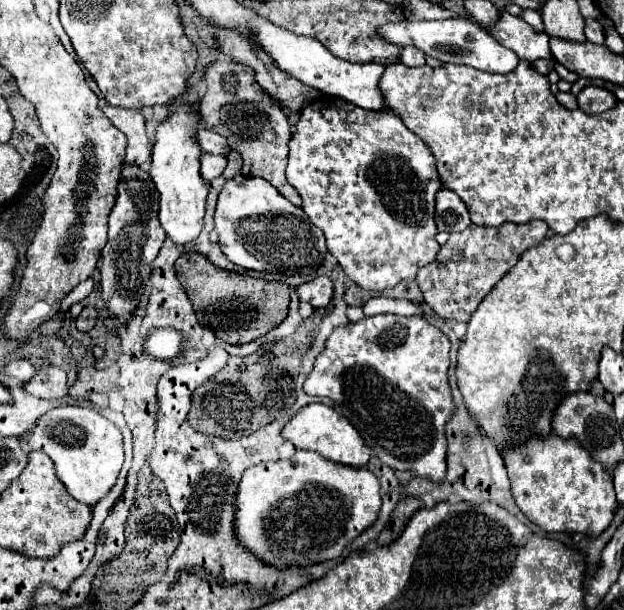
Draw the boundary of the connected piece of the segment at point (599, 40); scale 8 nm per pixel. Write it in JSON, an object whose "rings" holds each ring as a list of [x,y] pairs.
{"rings":[[[587,18],[585,20],[585,36],[589,42],[593,44],[603,44],[605,42],[605,32],[603,32],[603,26],[593,20],[593,18]]]}

